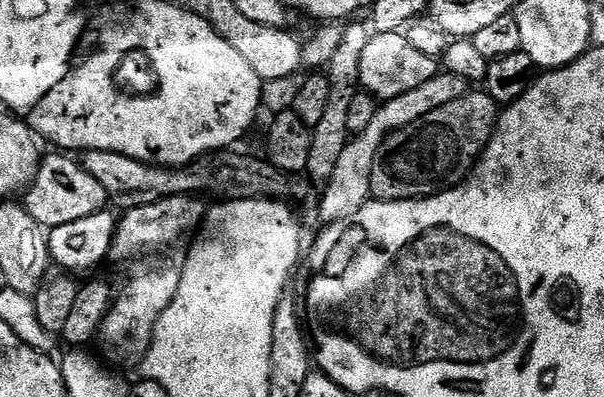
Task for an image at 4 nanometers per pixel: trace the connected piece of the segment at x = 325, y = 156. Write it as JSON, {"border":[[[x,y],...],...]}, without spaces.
{"border":[[[352,20],[343,27],[342,44],[338,44],[334,56],[328,62],[326,73],[330,80],[330,101],[326,107],[326,113],[318,124],[312,127],[312,143],[310,144],[310,164],[307,177],[312,177],[319,184],[327,184],[330,176],[334,176],[334,167],[342,156],[342,148],[350,141],[348,133],[348,115],[354,96],[361,89],[360,69],[362,68],[362,52],[366,52],[366,44],[374,37],[374,30],[367,21],[356,22]]]}

